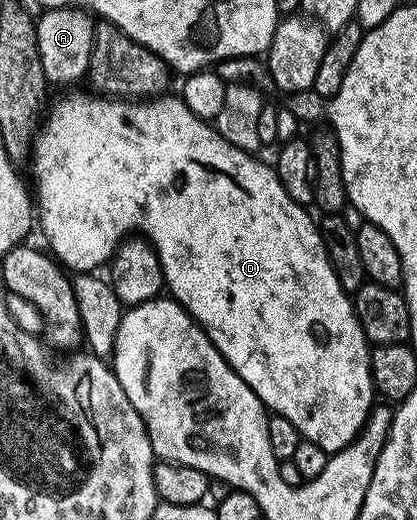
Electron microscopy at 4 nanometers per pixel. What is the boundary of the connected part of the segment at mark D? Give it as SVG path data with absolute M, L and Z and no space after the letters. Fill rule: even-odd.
M69 93L54 103L49 118L46 121L44 118L43 124L36 130L31 141L33 185L37 188L35 217L39 222L39 229L41 225L41 233L45 236L46 243L50 245L48 248L66 270L74 274L92 274L100 270L101 264L104 266L112 258L118 245L130 235L136 234L133 233L136 229L146 233L141 235L147 238L148 244L157 252L168 296L178 301L193 316L194 321L208 332L214 347L225 356L226 363L241 376L247 387L251 387L251 391L255 391L255 395L270 414L278 413L283 415L283 419L291 419L291 423L295 423L304 440L318 444L329 455L335 454L351 444L365 426L369 410L375 405L375 390L369 370L371 342L365 338L363 327L357 322L357 313L353 309L350 294L343 291L331 267L331 259L323 247L318 222L315 217L313 221L306 206L295 203L295 199L287 195L272 164L264 165L259 159L260 156L227 143L227 139L219 135L216 127L195 115L180 96L161 96L165 95L154 96L148 103L130 103L128 100L108 101L105 97L92 97L89 93Z

